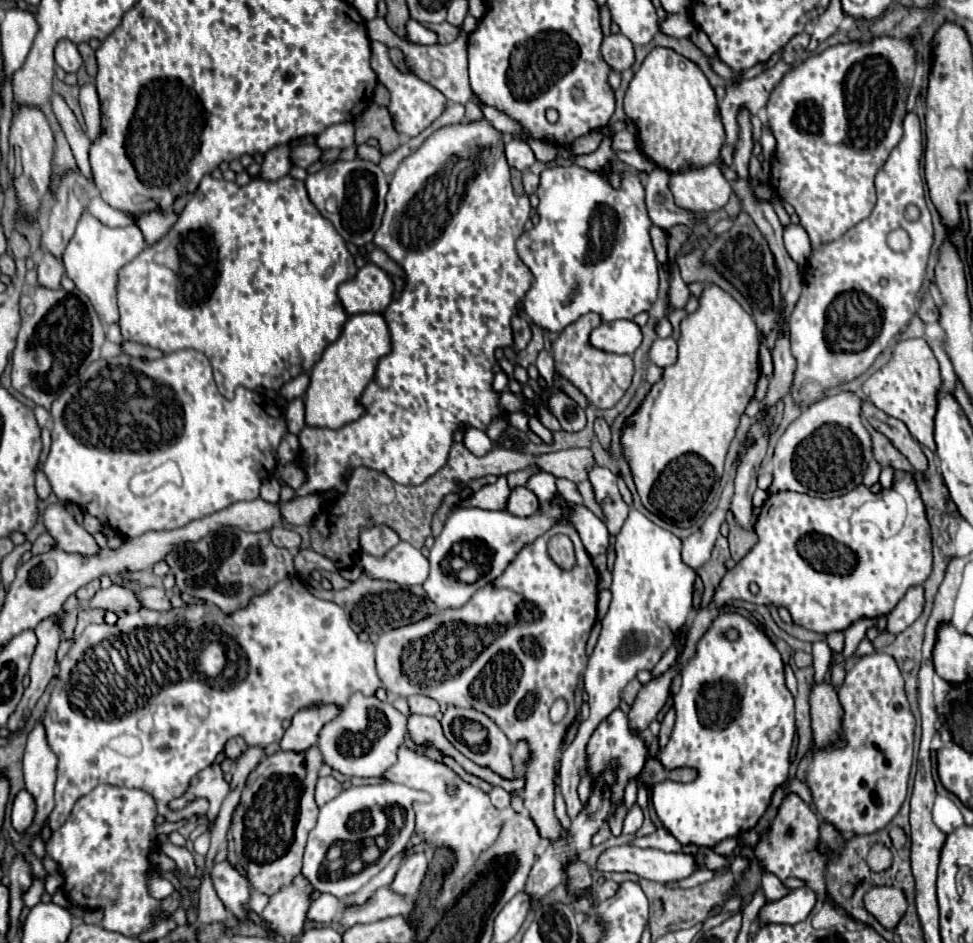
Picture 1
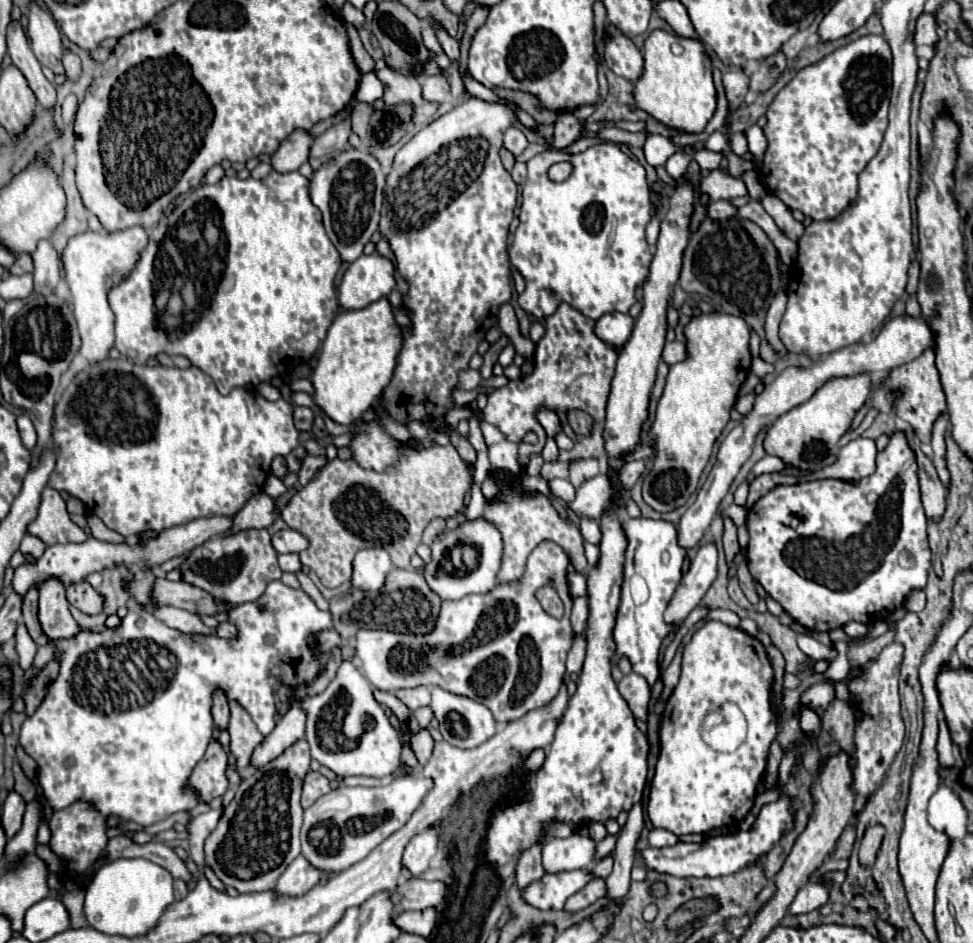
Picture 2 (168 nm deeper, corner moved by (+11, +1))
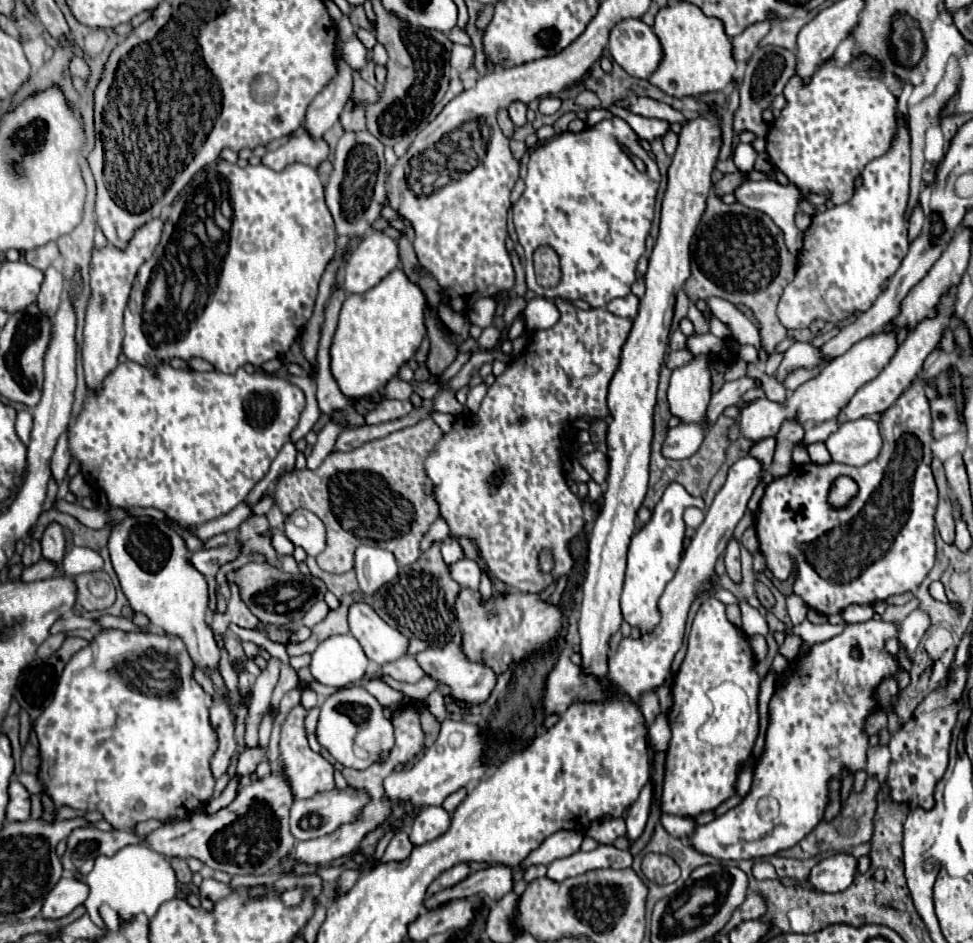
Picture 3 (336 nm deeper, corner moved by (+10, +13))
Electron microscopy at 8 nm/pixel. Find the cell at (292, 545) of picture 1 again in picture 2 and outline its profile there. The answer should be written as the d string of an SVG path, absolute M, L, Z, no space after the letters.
M282 529L282 531L274 533L272 545L278 553L300 553L308 547L306 539L302 539L302 535L298 535L298 531L294 531L294 529Z

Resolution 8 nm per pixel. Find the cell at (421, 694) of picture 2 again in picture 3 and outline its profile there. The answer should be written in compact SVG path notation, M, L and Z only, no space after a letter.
M403 655L391 663L385 663L379 667L383 675L389 675L397 681L405 681L405 683L417 683L419 679L425 677L423 669L415 663L413 655Z

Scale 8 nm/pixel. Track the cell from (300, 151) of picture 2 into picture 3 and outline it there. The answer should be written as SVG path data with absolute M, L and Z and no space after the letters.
M339 61L335 77L327 83L327 87L315 97L315 101L307 109L305 129L315 137L323 137L323 133L331 129L333 123L339 119L345 103L351 99L351 91L353 69L345 61Z

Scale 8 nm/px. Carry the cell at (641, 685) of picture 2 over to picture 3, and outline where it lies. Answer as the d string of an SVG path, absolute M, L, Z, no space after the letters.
M647 693L647 695L643 695L643 707L641 707L641 713L643 713L647 725L651 725L651 723L655 721L655 717L661 713L659 699L657 699L655 693Z

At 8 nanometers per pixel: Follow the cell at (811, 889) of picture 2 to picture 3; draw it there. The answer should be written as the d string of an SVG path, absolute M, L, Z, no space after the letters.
M835 853L813 867L809 881L817 891L837 893L845 891L853 883L855 875L857 875L857 857L849 853Z

